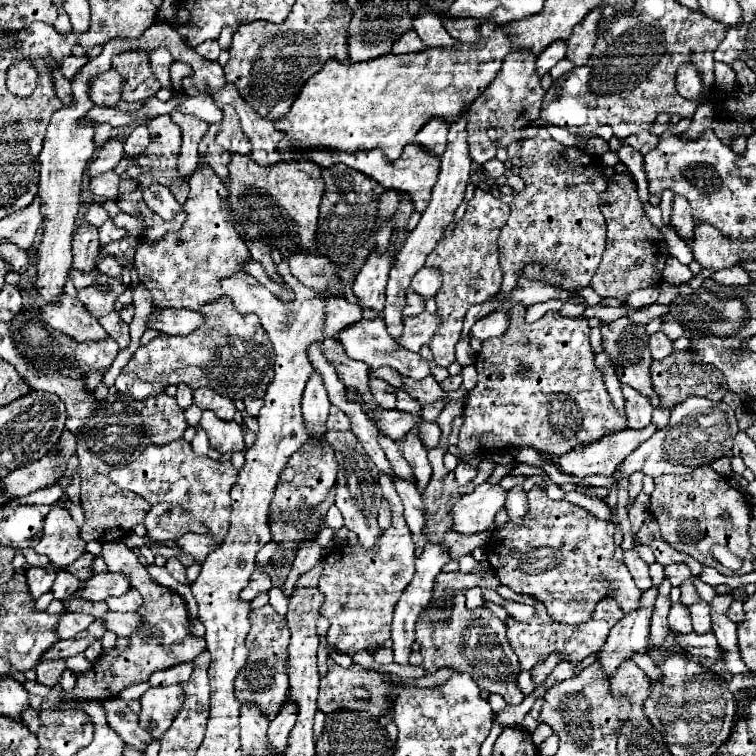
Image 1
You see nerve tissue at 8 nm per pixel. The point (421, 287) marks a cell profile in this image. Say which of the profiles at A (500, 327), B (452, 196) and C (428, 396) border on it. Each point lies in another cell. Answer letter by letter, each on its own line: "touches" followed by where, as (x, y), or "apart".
A: apart
B: touches (413, 276)
C: apart

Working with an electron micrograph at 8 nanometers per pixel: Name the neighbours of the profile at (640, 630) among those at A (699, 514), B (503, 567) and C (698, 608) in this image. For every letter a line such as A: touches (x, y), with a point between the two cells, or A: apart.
A: apart
B: touches (639, 605)
C: apart

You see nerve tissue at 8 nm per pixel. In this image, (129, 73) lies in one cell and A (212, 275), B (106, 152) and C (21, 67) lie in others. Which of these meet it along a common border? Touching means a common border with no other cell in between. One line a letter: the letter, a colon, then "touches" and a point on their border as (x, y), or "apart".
A: apart
B: apart
C: apart

